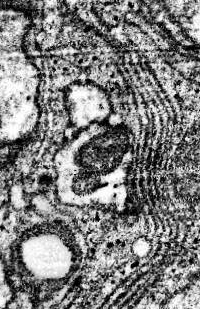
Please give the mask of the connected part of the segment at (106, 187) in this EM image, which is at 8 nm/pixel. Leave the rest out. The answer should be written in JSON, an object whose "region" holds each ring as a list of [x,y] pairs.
{"region":[[[93,123],[87,129],[81,129],[71,141],[65,141],[55,153],[57,169],[57,199],[65,205],[77,207],[103,207],[115,213],[125,213],[129,199],[127,191],[127,169],[119,167],[125,163],[131,165],[133,159],[133,133],[123,127],[109,127],[107,123]]]}

